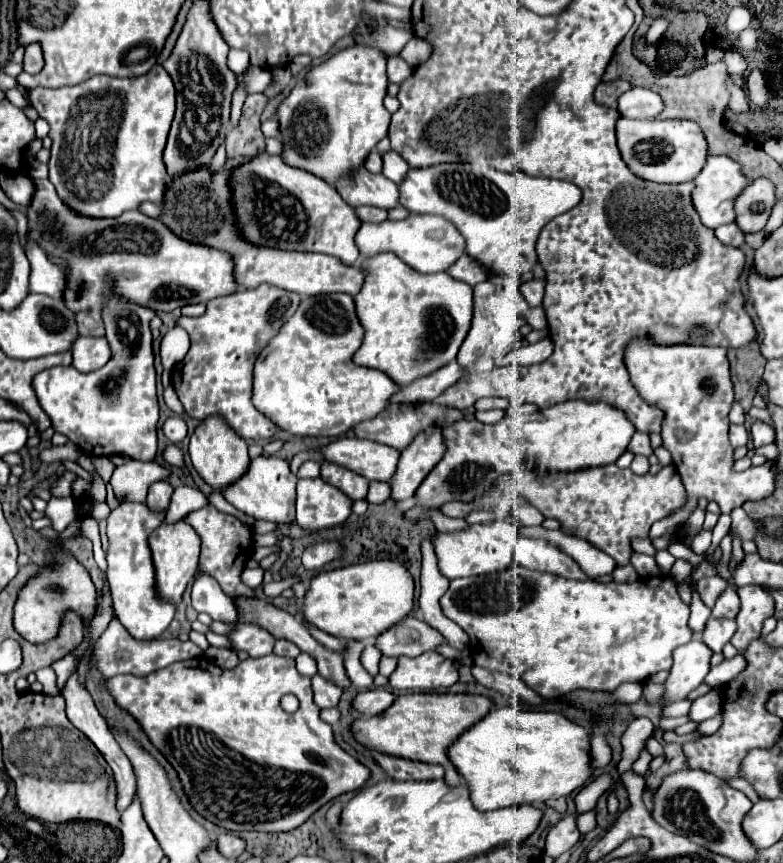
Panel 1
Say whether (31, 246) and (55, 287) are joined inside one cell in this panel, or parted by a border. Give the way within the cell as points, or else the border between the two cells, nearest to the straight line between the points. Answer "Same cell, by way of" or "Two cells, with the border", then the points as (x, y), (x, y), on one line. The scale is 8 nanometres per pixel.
Same cell, by way of (44, 267)

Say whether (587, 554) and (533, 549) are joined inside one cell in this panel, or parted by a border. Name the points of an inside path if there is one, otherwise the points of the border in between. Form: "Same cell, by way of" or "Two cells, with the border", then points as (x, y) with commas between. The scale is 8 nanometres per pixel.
Two cells, with the border (521, 535), (528, 538), (544, 539), (559, 546), (580, 565), (580, 568), (589, 576), (589, 579)

